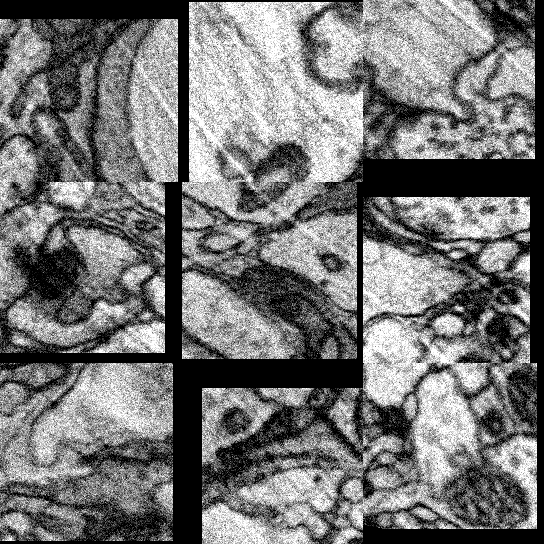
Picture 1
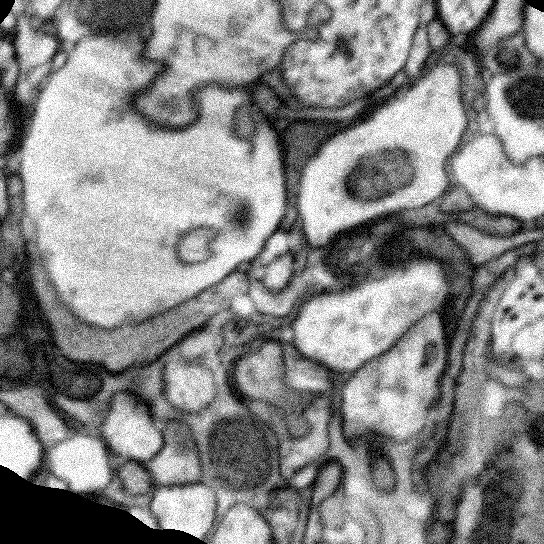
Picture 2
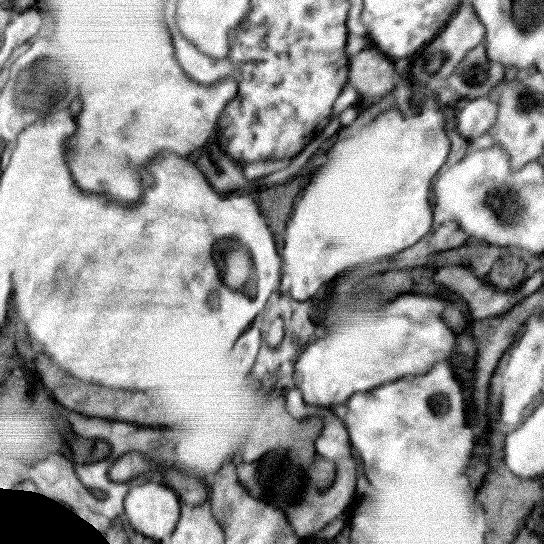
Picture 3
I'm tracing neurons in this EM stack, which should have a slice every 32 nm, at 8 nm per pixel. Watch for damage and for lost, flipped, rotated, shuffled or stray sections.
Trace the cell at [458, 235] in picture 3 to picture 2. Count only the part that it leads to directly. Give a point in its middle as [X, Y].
[461, 199]

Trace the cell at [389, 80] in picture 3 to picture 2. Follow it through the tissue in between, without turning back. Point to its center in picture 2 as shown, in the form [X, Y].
[439, 35]

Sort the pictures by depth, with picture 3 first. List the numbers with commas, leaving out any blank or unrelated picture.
3, 1, 2

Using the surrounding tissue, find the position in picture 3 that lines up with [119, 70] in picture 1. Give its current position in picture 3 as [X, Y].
[84, 394]

